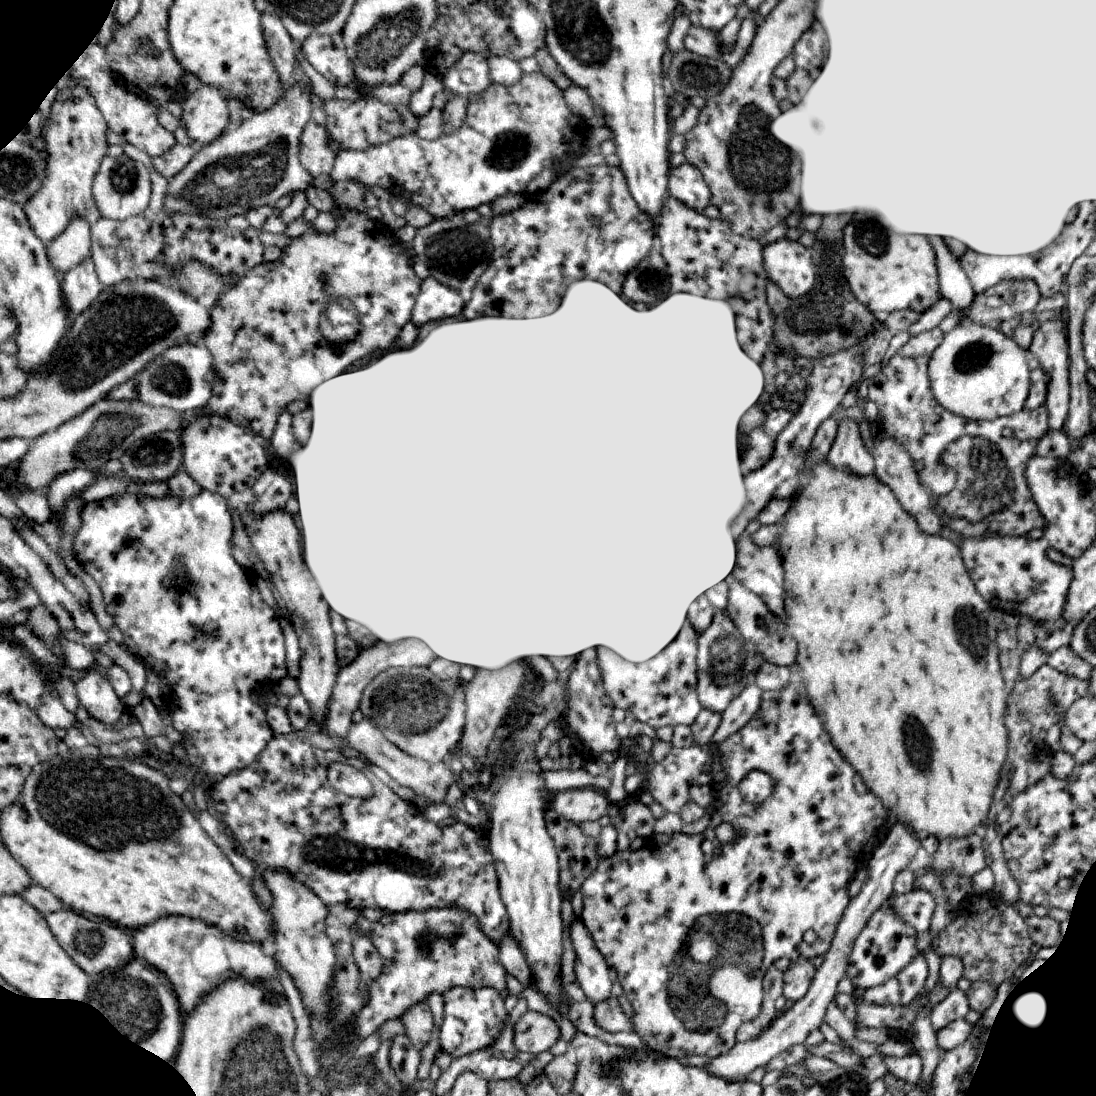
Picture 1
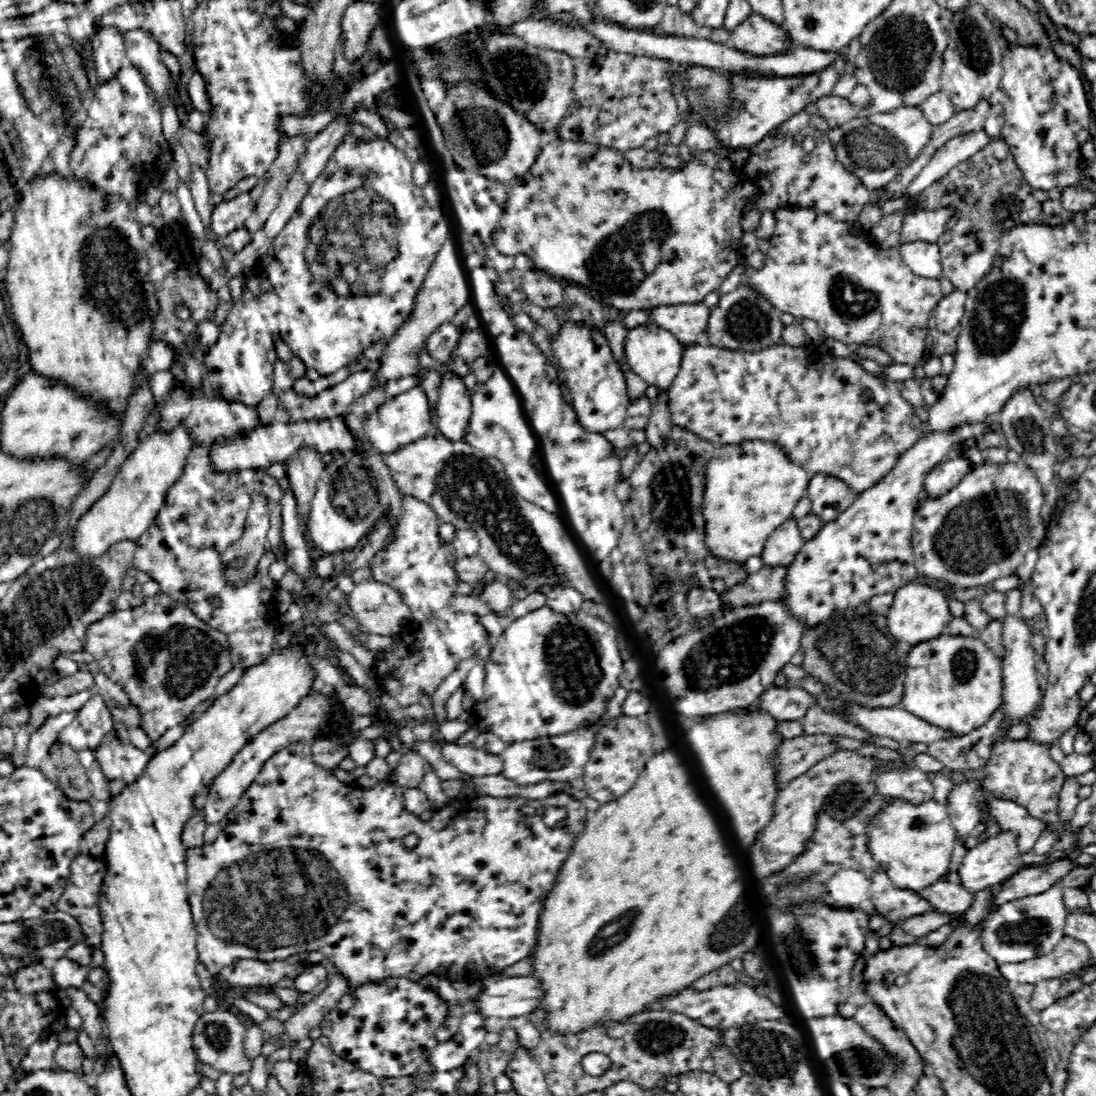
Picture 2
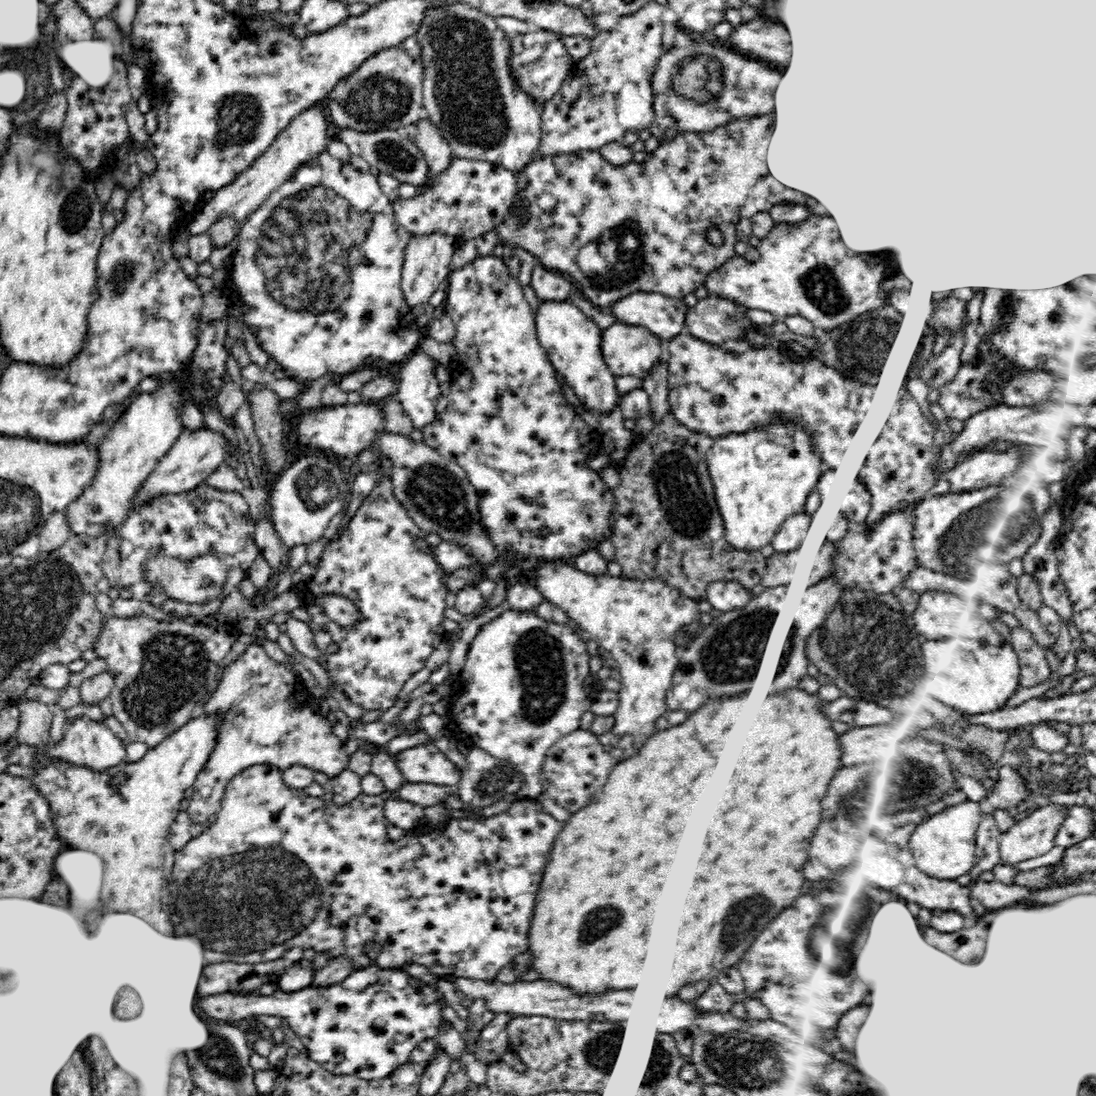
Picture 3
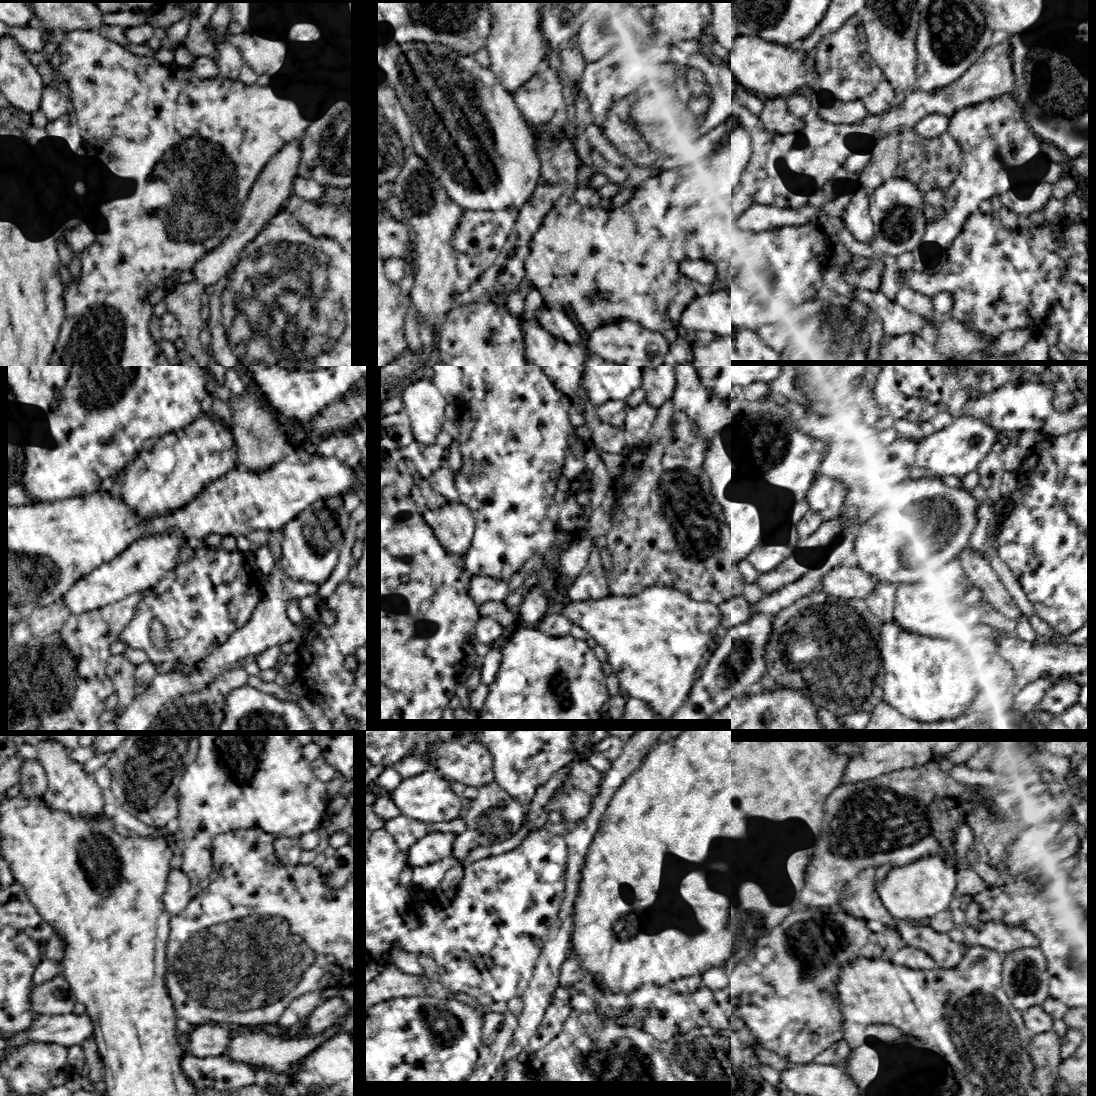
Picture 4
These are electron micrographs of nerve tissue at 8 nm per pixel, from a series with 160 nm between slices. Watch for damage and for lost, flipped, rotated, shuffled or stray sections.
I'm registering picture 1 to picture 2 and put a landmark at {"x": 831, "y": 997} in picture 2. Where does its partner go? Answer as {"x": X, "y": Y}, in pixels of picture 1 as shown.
{"x": 1082, "y": 512}

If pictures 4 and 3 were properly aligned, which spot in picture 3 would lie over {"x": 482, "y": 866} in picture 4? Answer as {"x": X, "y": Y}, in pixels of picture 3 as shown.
{"x": 470, "y": 836}

